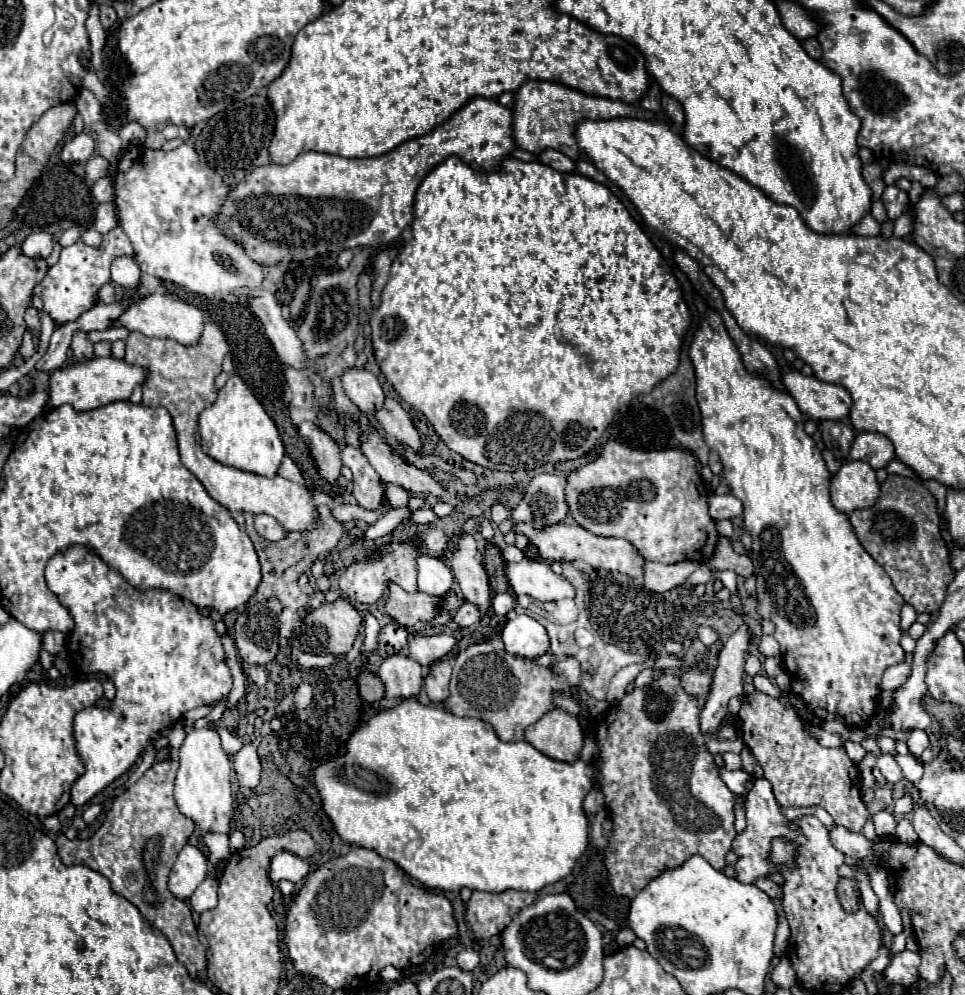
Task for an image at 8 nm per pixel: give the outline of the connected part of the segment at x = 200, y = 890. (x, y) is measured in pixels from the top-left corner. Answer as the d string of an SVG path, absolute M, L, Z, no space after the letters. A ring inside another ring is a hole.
M207 877L197 889L195 893L189 897L189 905L193 911L203 913L207 909L213 909L217 905L217 879Z

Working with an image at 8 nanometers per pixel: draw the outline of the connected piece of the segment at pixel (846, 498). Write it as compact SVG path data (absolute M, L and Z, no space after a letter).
M847 461L831 477L831 503L843 511L851 513L859 507L869 507L877 501L879 483L875 471L865 461Z

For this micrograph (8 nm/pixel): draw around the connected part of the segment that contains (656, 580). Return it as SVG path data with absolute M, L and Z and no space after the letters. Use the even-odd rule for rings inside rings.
M683 561L683 563L677 563L677 565L647 563L643 583L645 583L647 589L653 589L657 593L665 593L669 589L683 585L695 569L697 569L695 561Z

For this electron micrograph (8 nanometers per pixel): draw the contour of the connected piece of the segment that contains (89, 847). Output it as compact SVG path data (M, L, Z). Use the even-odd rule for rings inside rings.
M165 759L155 763L133 787L129 787L113 801L111 811L107 811L103 825L93 837L67 839L61 833L57 835L55 843L65 865L87 865L93 871L105 875L111 883L111 889L131 901L139 913L169 939L179 963L193 979L197 979L199 973L207 967L207 949L197 937L197 927L191 919L189 905L167 889L167 879L177 853L187 845L195 831L193 819L183 817L175 805L175 773L175 761Z

